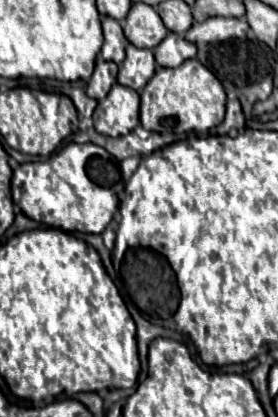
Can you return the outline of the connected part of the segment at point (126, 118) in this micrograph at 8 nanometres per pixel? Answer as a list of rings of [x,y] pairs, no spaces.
[[[114,84],[110,94],[98,102],[92,114],[96,132],[114,138],[132,132],[140,124],[138,106],[140,96],[136,90],[130,90],[122,84]]]

